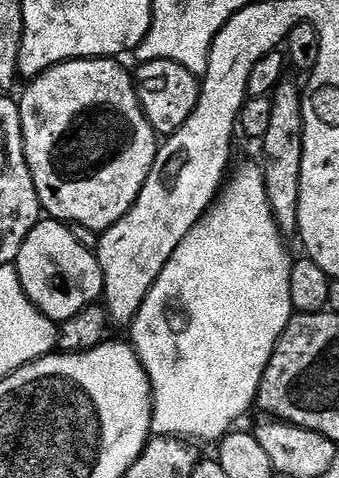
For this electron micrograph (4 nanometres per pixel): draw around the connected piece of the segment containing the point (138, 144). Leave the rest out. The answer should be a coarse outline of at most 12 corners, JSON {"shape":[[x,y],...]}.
{"shape":[[106,57],[61,61],[19,98],[49,218],[105,231],[158,134]]}

